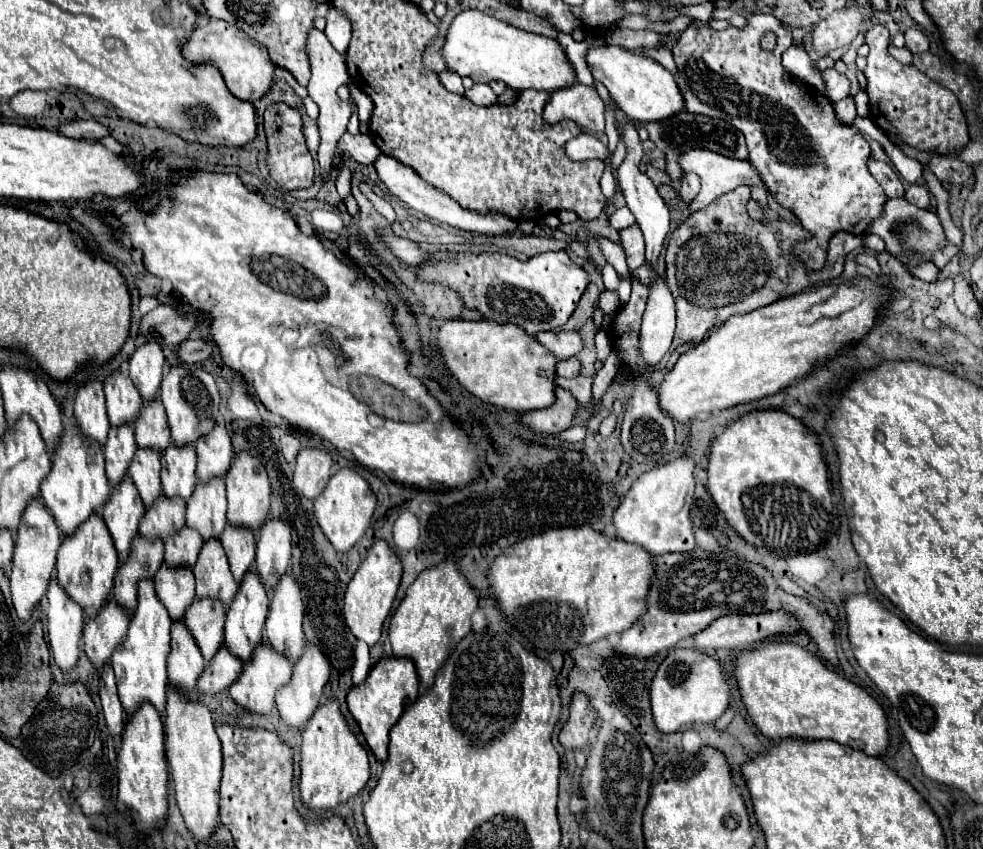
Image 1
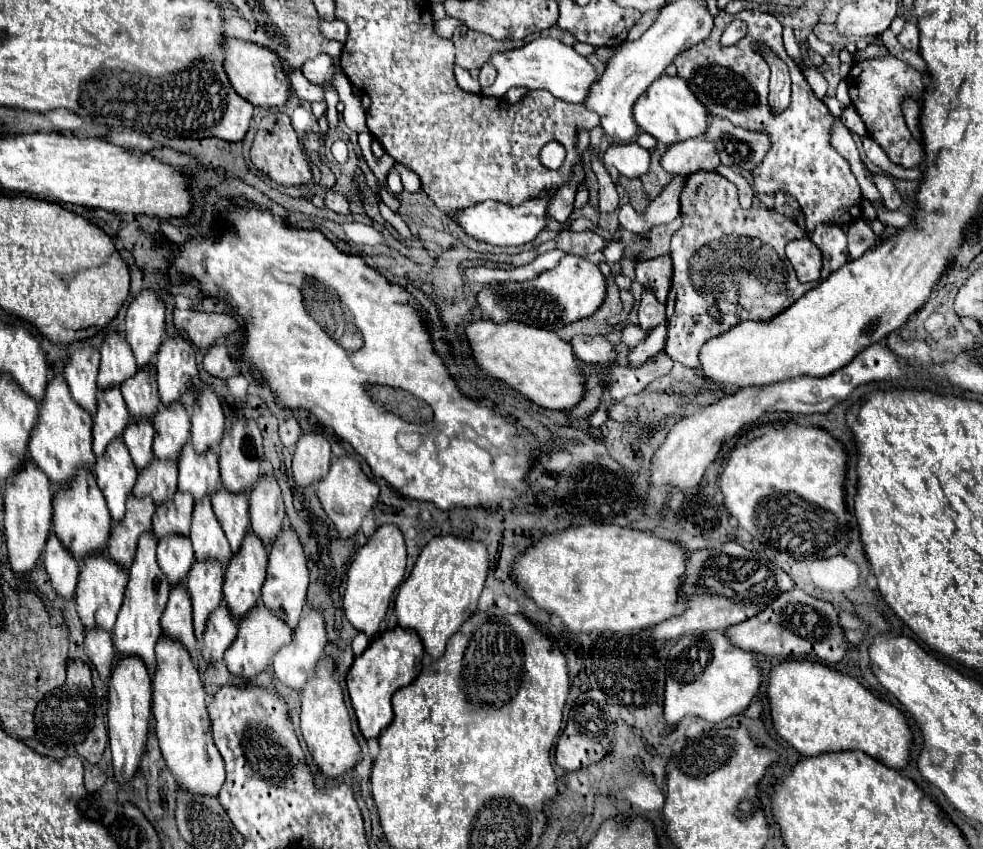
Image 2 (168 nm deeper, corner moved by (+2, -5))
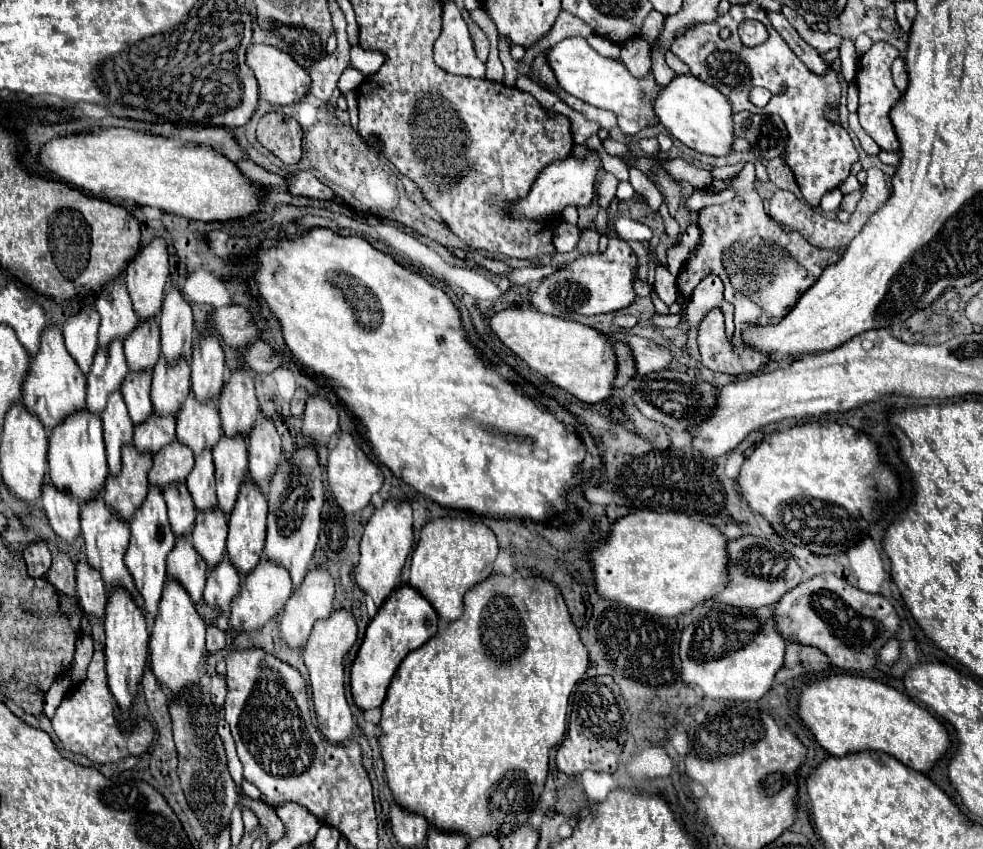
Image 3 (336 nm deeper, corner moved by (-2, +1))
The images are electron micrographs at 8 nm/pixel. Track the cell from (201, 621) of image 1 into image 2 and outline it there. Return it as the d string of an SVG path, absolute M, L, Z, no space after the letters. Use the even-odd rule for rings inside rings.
M196 559L194 567L190 571L190 579L186 583L188 583L188 591L192 595L194 631L196 631L196 639L200 641L210 613L222 601L224 571L222 571L222 567L218 567L218 563L198 563L198 559Z

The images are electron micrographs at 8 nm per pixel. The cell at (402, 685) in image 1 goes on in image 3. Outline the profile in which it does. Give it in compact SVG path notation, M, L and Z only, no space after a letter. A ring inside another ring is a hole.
M408 585L396 589L396 593L386 599L386 605L378 609L376 617L366 627L364 641L352 663L350 687L354 703L362 711L382 707L398 665L410 651L422 647L428 639L432 639L436 631L438 615L434 613L434 609L430 609L430 605L426 605L426 601L422 601L422 597L418 597L418 593L414 593L414 589L410 589Z

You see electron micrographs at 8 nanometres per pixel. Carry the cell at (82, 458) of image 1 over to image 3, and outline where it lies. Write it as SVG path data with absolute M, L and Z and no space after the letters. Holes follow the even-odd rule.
M58 327L46 329L42 349L38 351L38 357L32 357L30 361L30 377L26 377L22 393L26 409L36 415L46 429L54 429L64 423L66 417L86 409L86 379L78 373L78 365L74 365L74 359L66 351Z

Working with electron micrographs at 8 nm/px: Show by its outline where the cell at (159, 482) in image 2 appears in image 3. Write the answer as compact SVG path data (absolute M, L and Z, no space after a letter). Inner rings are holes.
M150 417L146 425L134 429L134 447L140 453L150 453L154 457L156 453L164 451L168 445L174 443L176 439L174 429L176 429L176 421L170 421L170 417L166 417L166 421L158 421L156 417Z

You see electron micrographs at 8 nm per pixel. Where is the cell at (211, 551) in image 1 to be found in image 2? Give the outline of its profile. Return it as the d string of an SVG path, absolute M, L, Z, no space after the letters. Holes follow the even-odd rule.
M206 499L206 503L194 503L194 523L190 525L190 539L196 559L218 559L222 565L228 565L232 551L212 511L210 499Z

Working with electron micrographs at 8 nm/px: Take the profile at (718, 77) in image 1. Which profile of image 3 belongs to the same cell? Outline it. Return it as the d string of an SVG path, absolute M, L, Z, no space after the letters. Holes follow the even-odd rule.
M732 5L726 15L718 17L718 21L700 25L698 29L690 29L682 37L678 37L678 41L674 41L672 45L672 53L690 67L692 75L716 87L730 101L734 113L758 111L758 107L752 105L748 99L752 87L764 87L772 93L772 99L766 107L762 107L762 113L778 115L784 121L788 143L782 153L782 161L792 169L804 199L812 207L818 207L824 193L840 187L850 175L852 165L860 159L850 135L840 125L828 125L828 121L824 119L826 103L838 103L840 99L840 83L836 73L830 71L824 77L812 73L776 33L768 19L768 13L760 5ZM746 19L756 19L766 25L770 39L764 45L752 49L742 45L738 37L738 25ZM722 27L728 27L732 31L730 39L720 39Z

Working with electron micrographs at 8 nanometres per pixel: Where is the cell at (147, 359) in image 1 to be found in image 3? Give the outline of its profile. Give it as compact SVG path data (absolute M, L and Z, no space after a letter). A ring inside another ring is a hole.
M154 239L126 269L126 287L140 323L160 313L166 281L170 281L166 243Z

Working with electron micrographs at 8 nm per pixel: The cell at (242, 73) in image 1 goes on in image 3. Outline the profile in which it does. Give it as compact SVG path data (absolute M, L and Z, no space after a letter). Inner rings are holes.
M252 43L246 49L246 65L252 69L252 73L258 81L260 97L266 99L270 105L290 105L294 101L302 99L310 89L308 73L288 53L282 53L280 49L274 49L272 45Z

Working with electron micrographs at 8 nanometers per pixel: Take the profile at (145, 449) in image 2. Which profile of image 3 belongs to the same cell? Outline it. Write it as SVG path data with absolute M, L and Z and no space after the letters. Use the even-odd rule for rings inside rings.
M126 375L126 385L122 385L124 403L132 423L138 427L152 417L152 399L150 399L150 377L130 377Z

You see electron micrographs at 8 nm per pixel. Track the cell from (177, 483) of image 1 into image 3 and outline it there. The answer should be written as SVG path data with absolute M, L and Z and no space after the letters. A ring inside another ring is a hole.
M160 357L158 369L154 369L152 373L154 415L176 419L188 395L190 395L190 367L174 365L174 369L170 369L166 361L162 361Z

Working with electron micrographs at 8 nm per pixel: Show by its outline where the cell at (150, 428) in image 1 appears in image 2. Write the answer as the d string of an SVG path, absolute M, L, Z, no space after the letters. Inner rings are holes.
M154 365L138 367L134 379L128 379L122 385L122 395L126 399L130 415L134 419L142 419L142 417L152 419L158 413L158 407L160 407Z

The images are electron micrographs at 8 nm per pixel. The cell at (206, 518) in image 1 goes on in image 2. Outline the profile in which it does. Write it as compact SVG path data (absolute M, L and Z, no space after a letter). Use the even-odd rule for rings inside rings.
M186 443L186 451L182 451L182 459L178 459L178 489L190 491L198 501L204 495L210 495L218 489L220 483L220 467L218 453L210 451L210 455L194 455L194 447Z

